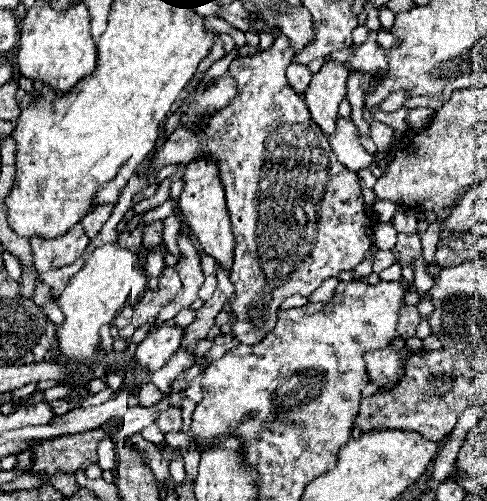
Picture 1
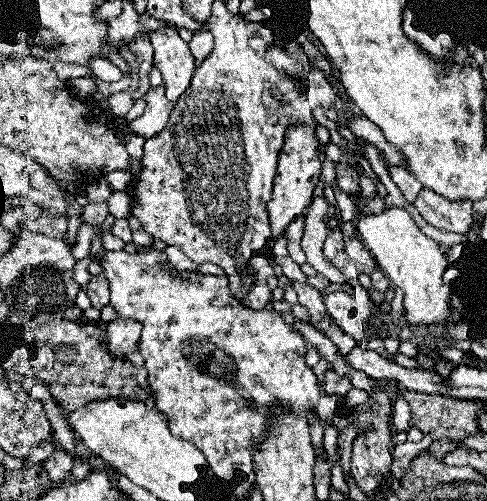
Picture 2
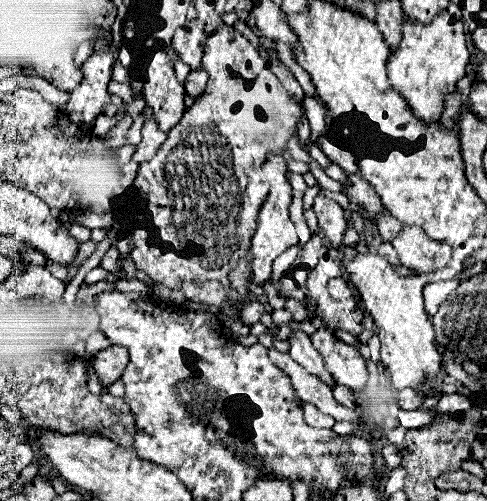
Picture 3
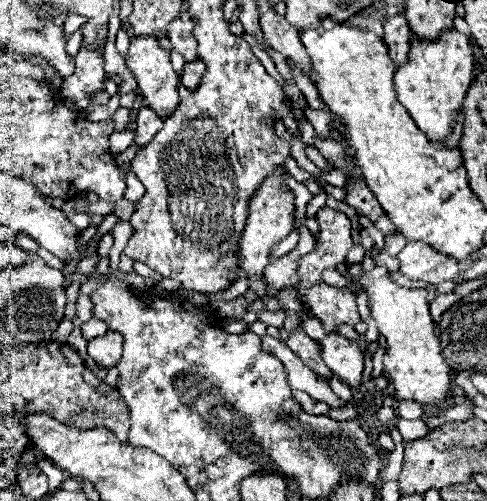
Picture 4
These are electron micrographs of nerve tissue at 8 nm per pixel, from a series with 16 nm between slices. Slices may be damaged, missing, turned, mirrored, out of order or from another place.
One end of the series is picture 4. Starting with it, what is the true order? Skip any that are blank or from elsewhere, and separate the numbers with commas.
4, 3, 2, 1

